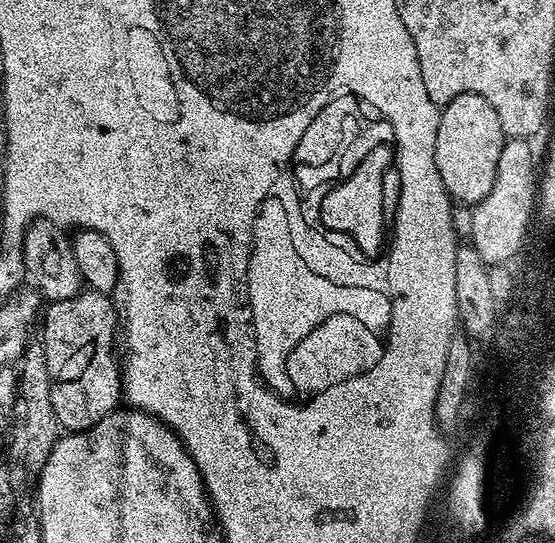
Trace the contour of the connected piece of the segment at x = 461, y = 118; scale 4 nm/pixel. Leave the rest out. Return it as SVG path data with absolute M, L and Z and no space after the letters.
M459 94L459 98L441 108L439 134L435 138L435 166L439 166L439 178L443 178L443 186L454 201L476 206L488 194L495 182L499 154L506 139L495 106L479 94Z

